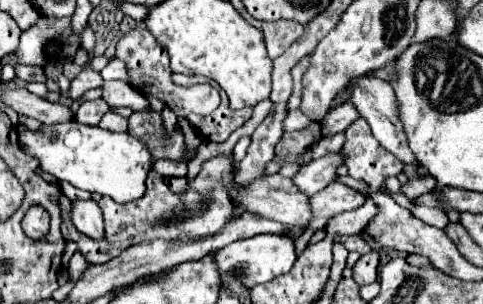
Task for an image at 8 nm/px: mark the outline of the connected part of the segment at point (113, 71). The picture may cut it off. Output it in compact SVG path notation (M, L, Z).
M114 58L100 74L102 74L104 80L124 80L124 82L128 82L126 66L124 66L124 62L120 62L118 58Z

